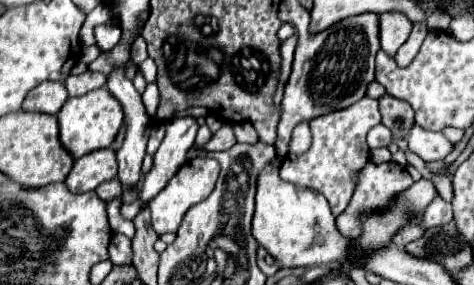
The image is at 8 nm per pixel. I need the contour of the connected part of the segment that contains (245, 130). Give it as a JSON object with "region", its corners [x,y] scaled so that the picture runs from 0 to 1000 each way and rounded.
{"region":[[[489,432],[489,453],[506,502],[540,502],[544,495],[544,467],[527,432]]]}

